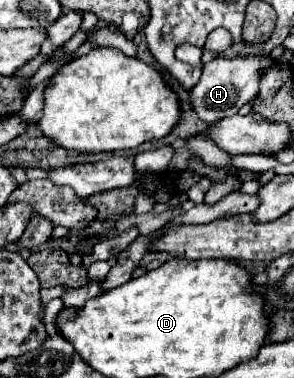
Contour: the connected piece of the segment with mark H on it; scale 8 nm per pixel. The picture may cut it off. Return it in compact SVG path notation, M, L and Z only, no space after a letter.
M217 56L209 64L205 64L203 76L197 82L197 86L193 86L193 92L191 92L193 110L197 112L197 116L201 120L205 120L207 124L219 122L221 118L227 118L227 116L235 116L241 106L253 102L253 98L259 94L259 80L263 76L263 66L267 66L267 62L275 62L275 60L271 56L267 56L267 58Z

